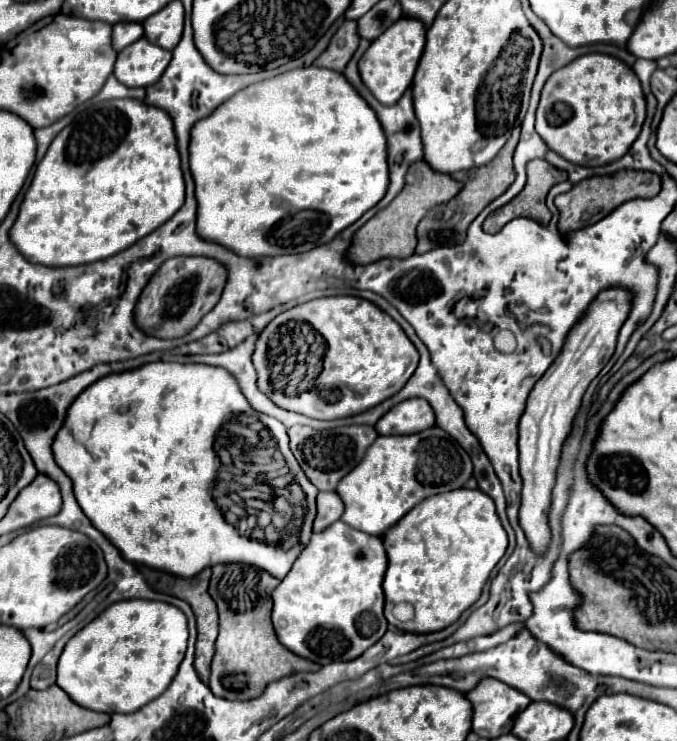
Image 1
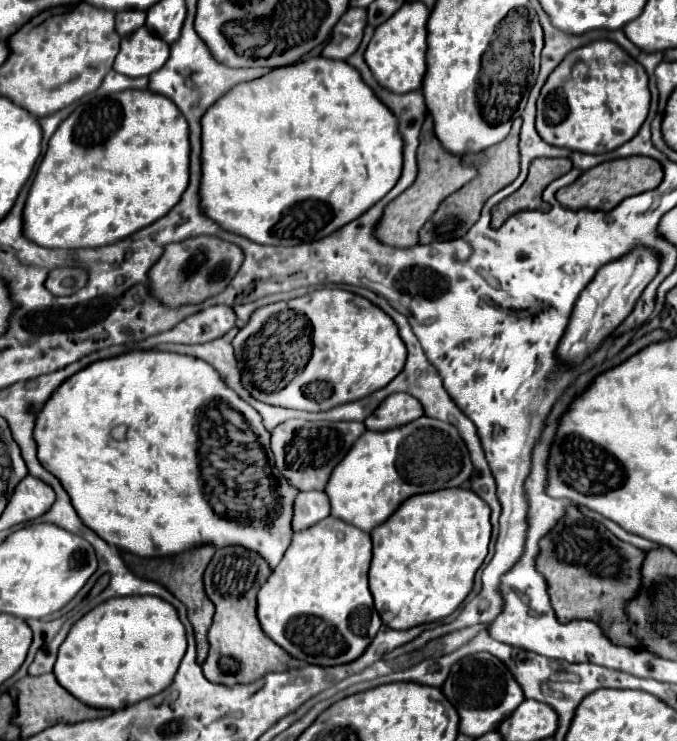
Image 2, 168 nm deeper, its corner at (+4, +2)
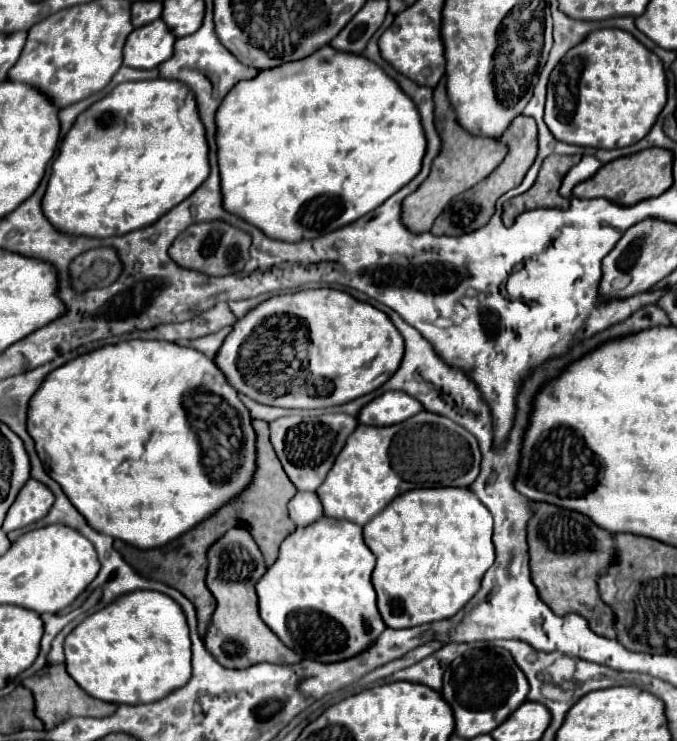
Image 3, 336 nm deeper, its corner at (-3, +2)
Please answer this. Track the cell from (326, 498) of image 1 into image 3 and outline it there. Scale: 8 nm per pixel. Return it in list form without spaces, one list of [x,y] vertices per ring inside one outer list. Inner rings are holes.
[[[297,492],[293,500],[289,500],[287,510],[289,510],[289,518],[297,526],[307,526],[323,516],[323,506],[317,500],[315,492]]]

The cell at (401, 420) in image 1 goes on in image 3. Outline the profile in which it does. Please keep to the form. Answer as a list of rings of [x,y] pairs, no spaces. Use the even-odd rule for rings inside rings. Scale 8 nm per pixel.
[[[385,392],[377,398],[373,398],[369,404],[365,404],[357,420],[359,424],[369,424],[369,426],[391,426],[397,422],[403,422],[405,418],[415,416],[421,412],[423,406],[419,400],[405,392]]]

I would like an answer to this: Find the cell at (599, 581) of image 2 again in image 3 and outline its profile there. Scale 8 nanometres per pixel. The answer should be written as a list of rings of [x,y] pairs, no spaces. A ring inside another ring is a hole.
[[[529,502],[529,506],[533,508],[533,516],[527,524],[527,544],[529,544],[529,566],[531,566],[531,580],[539,592],[539,596],[543,598],[543,602],[559,616],[563,614],[579,614],[587,620],[589,628],[605,638],[615,638],[613,632],[613,610],[599,598],[597,592],[597,578],[599,574],[615,560],[615,546],[613,546],[613,536],[595,526],[587,516],[573,512],[573,510],[565,510],[565,508],[557,508],[553,504],[545,504],[545,502]]]

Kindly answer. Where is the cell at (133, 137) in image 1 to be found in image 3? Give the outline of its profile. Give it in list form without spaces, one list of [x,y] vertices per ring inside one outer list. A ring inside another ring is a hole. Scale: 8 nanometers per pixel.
[[[165,78],[143,80],[143,82],[125,82],[125,84],[115,86],[111,90],[111,94],[107,94],[105,98],[101,98],[93,106],[89,106],[85,112],[81,112],[77,116],[73,128],[65,134],[61,148],[59,148],[59,156],[55,158],[55,162],[51,166],[47,192],[43,196],[43,214],[61,232],[99,236],[99,238],[121,236],[131,230],[139,230],[139,228],[145,228],[145,226],[151,226],[153,222],[157,222],[163,214],[167,214],[177,204],[181,204],[185,198],[189,198],[207,180],[207,176],[209,176],[209,146],[207,146],[207,138],[205,138],[205,126],[199,118],[197,100],[195,100],[195,94],[189,90],[189,86],[183,82],[165,80]]]

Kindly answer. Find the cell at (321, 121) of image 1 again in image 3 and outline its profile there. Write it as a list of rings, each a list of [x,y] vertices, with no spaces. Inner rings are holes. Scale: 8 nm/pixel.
[[[325,46],[325,48],[319,48],[317,52],[313,52],[313,56],[307,56],[305,60],[297,60],[293,64],[281,64],[271,70],[261,70],[255,78],[237,82],[217,110],[217,146],[219,146],[217,158],[219,158],[221,192],[223,192],[225,210],[229,210],[231,214],[237,214],[243,220],[247,220],[249,224],[257,226],[269,238],[297,242],[297,240],[305,240],[305,238],[307,240],[317,238],[323,232],[333,232],[345,224],[359,220],[367,212],[381,206],[389,196],[393,196],[405,184],[409,184],[421,170],[423,156],[427,150],[427,138],[423,134],[421,116],[417,112],[417,106],[399,88],[399,84],[391,76],[387,76],[387,72],[381,66],[377,66],[375,62],[367,60],[361,54],[337,52],[333,46]]]

